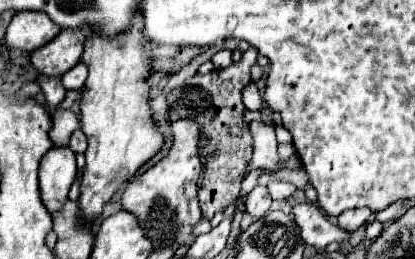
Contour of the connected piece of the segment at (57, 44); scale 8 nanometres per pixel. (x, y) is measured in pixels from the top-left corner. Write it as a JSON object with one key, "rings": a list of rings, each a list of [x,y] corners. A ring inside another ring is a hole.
{"rings":[[[61,30],[51,42],[31,54],[31,64],[45,76],[61,76],[81,60],[85,40],[85,32]]]}

